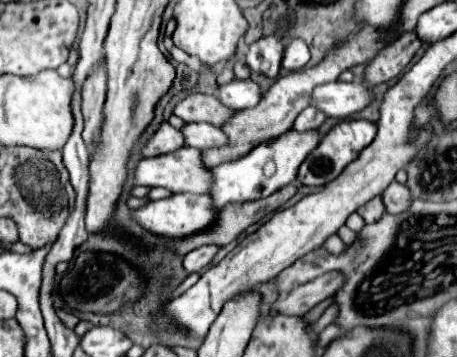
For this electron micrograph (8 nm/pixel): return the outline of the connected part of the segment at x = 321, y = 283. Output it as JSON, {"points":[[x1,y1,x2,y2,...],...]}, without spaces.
{"points":[[326,273,324,277,316,277,296,289,292,289,288,295,282,295,272,307,270,313,284,313,284,315,306,315,314,305,320,301,334,297,336,289,344,285,344,277,340,273]]}

